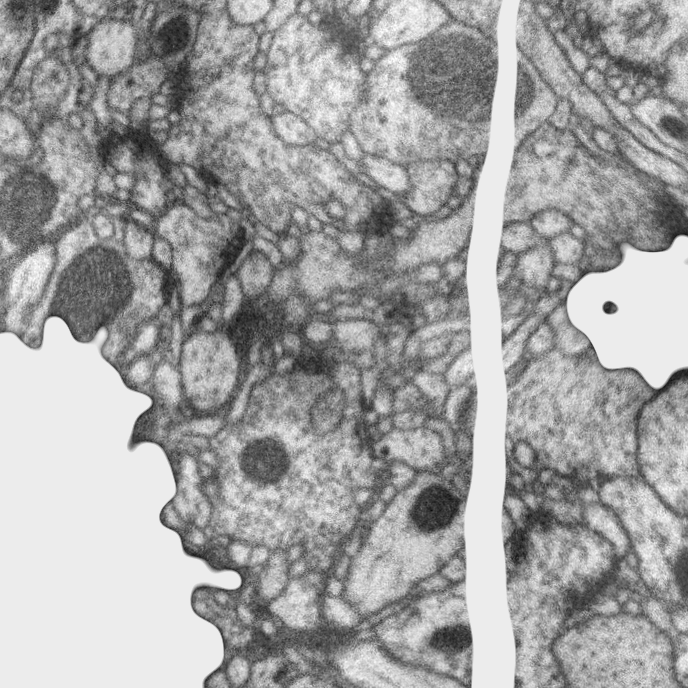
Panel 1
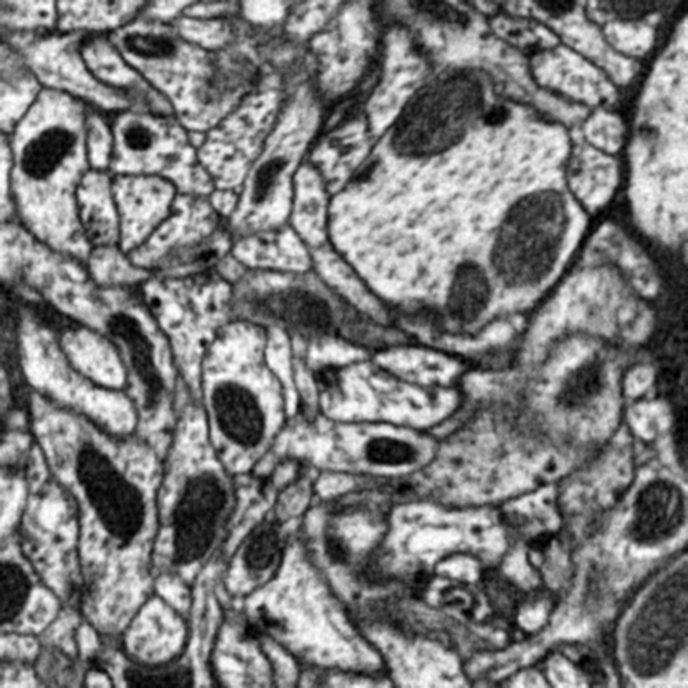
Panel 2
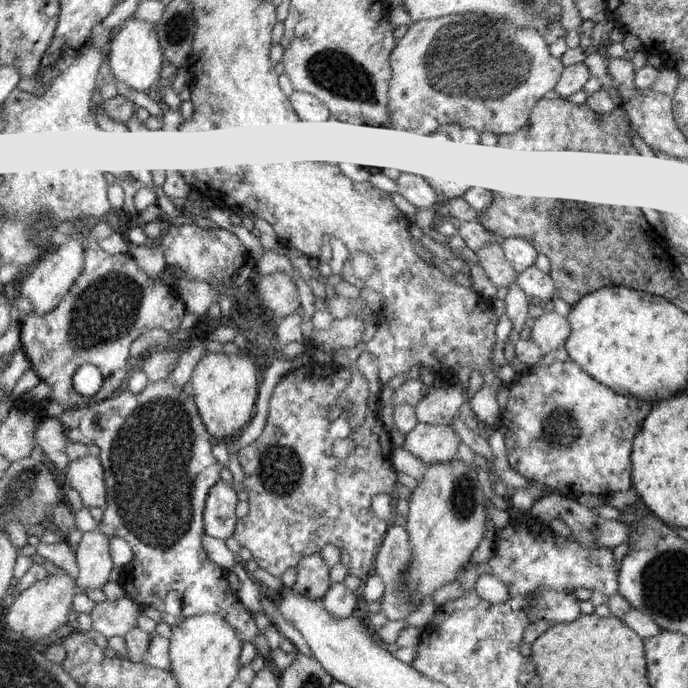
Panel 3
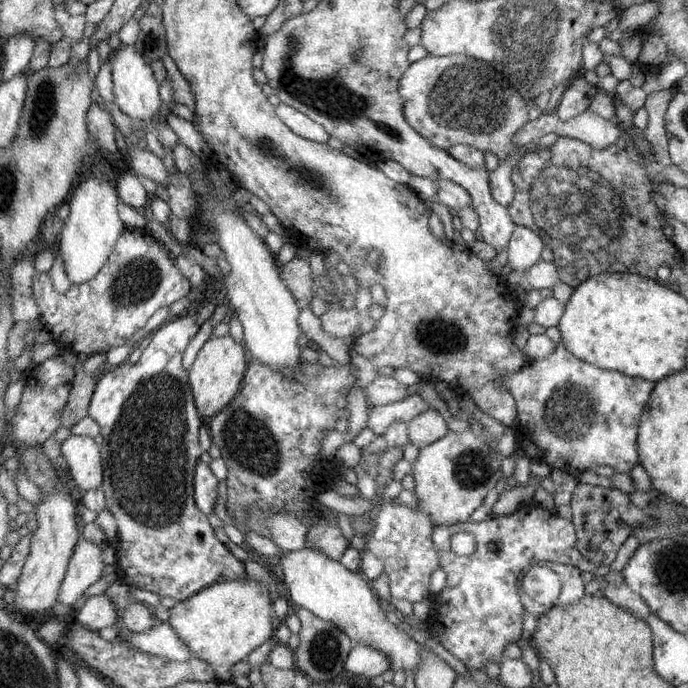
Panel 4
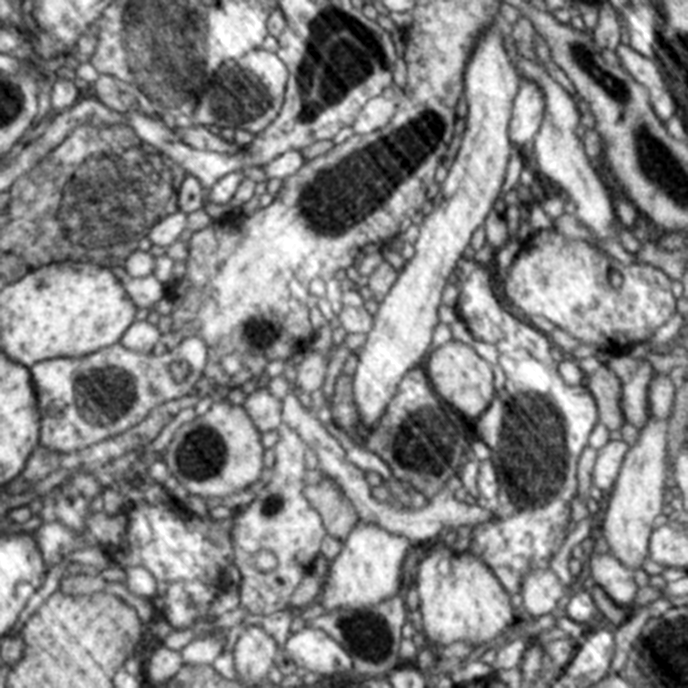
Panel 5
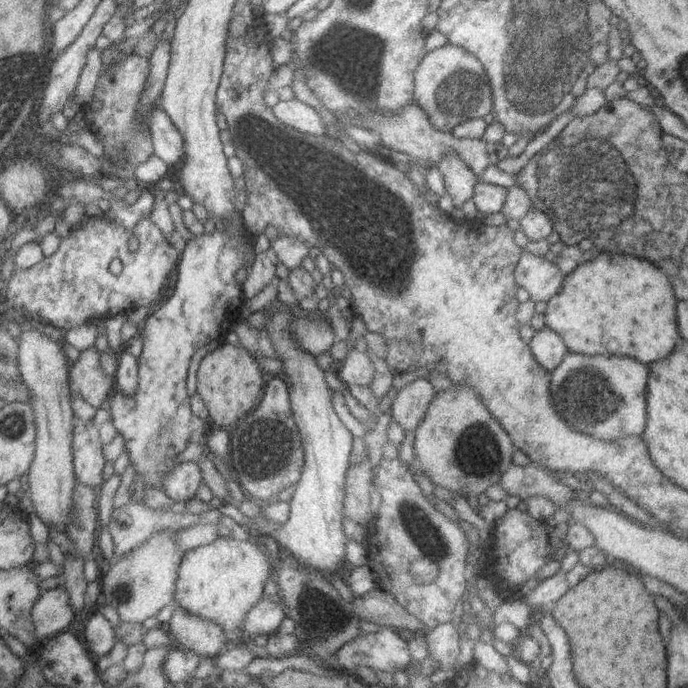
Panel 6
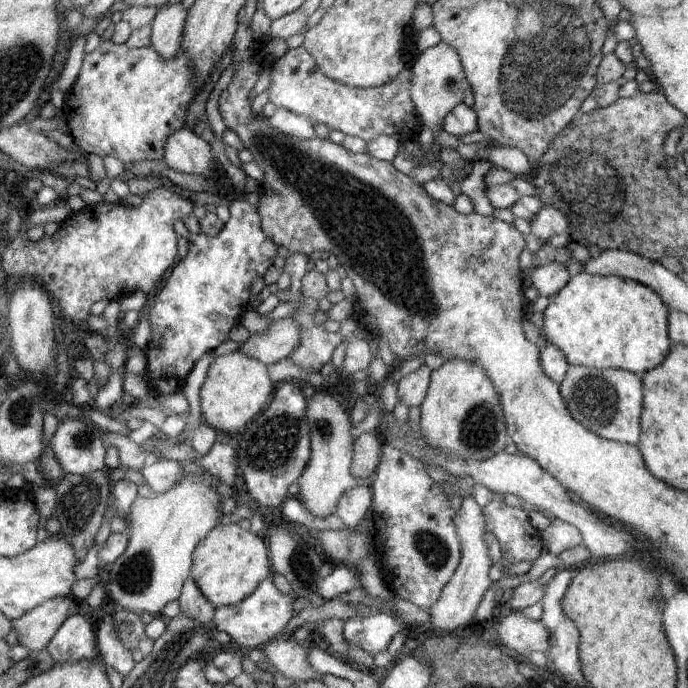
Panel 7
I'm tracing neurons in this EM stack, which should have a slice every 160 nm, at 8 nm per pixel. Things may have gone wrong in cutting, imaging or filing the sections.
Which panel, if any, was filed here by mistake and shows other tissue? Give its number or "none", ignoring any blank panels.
2

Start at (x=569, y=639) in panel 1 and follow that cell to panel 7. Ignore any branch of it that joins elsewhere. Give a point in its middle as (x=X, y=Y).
(x=618, y=607)

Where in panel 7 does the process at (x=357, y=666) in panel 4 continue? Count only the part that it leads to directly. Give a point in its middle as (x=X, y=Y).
(x=372, y=633)

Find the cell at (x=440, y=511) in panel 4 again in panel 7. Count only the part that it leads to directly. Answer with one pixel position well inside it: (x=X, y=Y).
(x=463, y=415)

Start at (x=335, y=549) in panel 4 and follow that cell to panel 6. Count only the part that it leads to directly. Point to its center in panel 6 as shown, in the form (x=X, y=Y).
(x=358, y=510)

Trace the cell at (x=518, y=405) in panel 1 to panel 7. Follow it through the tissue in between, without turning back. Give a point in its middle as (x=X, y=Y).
(x=610, y=402)

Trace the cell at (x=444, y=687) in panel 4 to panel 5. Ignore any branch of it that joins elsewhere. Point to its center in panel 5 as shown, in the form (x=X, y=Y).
(x=255, y=652)

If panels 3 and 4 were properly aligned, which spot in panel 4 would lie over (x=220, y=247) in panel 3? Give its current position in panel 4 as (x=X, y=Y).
(x=226, y=231)

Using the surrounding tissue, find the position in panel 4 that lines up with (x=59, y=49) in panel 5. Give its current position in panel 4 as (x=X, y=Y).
(x=637, y=50)

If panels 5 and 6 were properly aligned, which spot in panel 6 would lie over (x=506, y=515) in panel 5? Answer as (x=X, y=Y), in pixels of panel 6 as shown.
(x=181, y=517)

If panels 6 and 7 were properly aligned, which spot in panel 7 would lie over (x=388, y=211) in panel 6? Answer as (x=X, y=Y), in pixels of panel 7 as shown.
(x=384, y=205)

